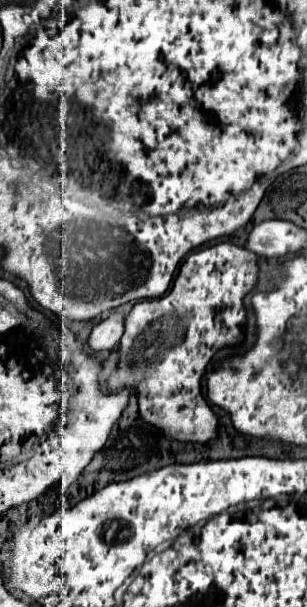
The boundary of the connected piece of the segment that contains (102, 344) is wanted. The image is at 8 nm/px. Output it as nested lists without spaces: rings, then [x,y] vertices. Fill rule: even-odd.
[[[113,311],[107,319],[97,323],[89,335],[89,345],[95,351],[107,351],[119,345],[125,331],[125,315]]]

